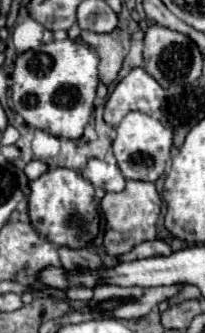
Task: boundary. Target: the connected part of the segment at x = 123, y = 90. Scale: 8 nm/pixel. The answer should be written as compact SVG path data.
M137 67L125 79L121 79L115 91L109 95L105 105L105 121L117 127L129 111L153 115L159 111L163 99L163 87L145 69Z

